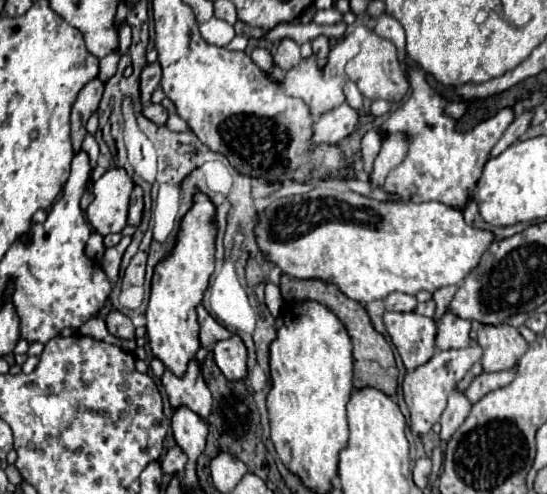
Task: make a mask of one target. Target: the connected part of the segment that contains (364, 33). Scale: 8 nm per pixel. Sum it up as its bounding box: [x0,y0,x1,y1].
[345,21,409,103]

